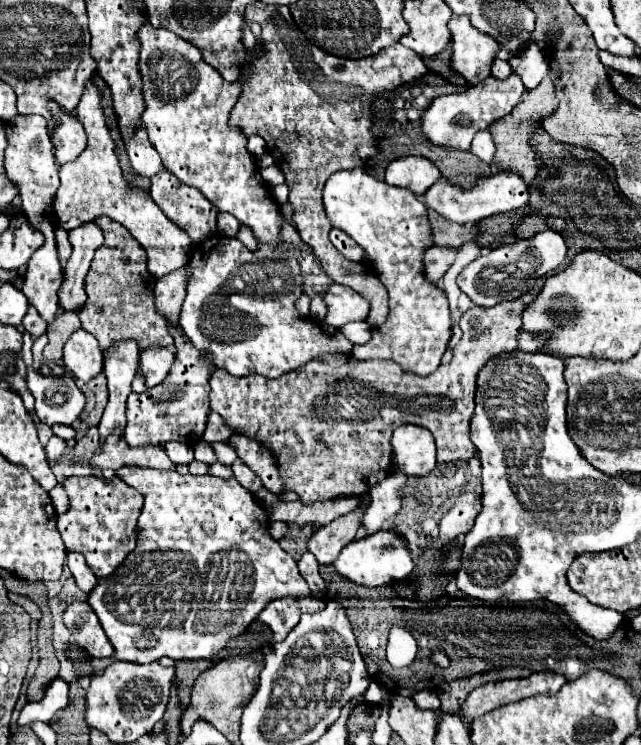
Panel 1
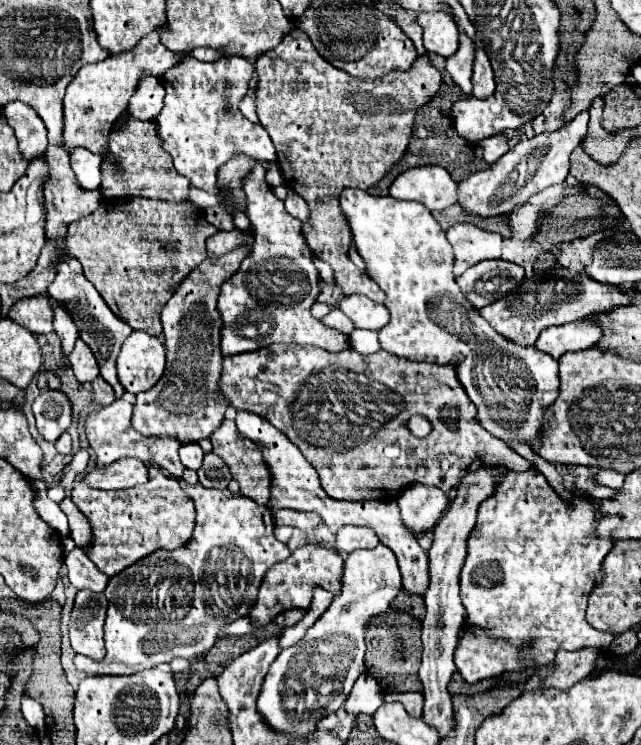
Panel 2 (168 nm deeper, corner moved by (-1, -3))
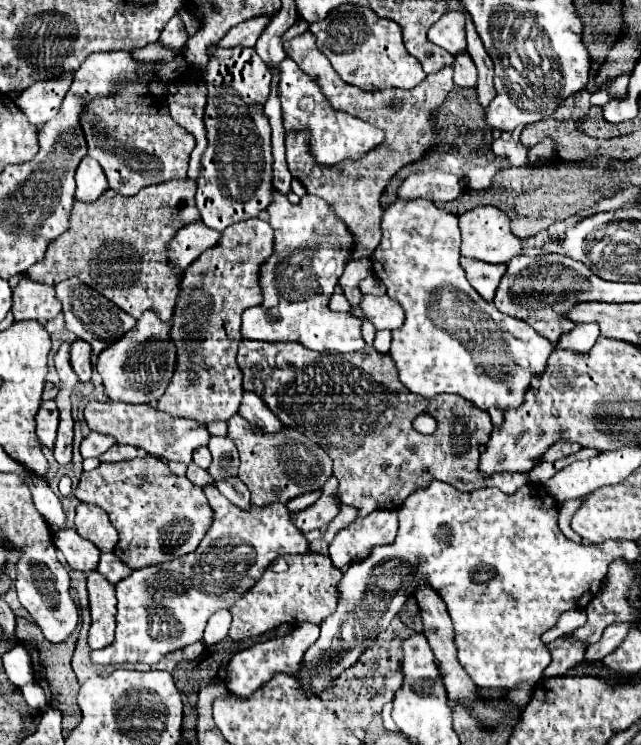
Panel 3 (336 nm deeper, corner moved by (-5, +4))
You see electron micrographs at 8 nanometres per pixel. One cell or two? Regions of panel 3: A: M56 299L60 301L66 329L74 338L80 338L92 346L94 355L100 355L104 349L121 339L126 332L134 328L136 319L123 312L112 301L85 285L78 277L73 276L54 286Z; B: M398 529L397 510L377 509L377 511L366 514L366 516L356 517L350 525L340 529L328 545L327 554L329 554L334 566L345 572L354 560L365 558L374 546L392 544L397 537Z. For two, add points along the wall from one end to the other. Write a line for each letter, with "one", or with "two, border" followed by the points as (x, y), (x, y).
A: one
B: one

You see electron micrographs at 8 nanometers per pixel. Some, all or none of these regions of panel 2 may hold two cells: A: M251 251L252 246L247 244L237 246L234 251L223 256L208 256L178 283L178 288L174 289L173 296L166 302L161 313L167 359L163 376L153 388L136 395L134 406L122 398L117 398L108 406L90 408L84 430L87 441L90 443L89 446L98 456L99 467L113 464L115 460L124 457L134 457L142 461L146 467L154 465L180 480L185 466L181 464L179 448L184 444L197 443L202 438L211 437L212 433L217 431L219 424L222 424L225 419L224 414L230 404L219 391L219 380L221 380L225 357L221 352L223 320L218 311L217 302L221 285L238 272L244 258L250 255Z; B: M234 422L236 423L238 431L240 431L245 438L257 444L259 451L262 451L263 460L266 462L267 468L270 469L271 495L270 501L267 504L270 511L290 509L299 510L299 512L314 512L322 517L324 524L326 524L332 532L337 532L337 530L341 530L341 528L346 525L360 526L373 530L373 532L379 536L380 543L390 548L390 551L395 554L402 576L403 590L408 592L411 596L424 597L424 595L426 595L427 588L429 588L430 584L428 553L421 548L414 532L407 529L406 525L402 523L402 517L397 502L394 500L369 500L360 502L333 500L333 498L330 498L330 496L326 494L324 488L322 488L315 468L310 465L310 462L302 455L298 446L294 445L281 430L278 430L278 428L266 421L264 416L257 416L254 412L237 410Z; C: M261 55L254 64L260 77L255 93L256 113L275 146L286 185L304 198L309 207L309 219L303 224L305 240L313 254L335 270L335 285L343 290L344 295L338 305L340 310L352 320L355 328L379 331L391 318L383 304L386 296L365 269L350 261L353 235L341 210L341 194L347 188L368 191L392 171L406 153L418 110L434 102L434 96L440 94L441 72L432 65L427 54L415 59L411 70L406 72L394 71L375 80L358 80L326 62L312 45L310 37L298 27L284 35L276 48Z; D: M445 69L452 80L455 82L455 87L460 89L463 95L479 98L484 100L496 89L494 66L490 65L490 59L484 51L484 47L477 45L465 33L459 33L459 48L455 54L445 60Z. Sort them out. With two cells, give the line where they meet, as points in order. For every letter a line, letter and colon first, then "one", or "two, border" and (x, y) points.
A: two, border (133, 406), (130, 422), (137, 431), (143, 435), (173, 435), (183, 444)
B: one
C: two, border (344, 296), (353, 293), (363, 294), (376, 302), (382, 303)
D: two, border (476, 44), (472, 63), (471, 96)

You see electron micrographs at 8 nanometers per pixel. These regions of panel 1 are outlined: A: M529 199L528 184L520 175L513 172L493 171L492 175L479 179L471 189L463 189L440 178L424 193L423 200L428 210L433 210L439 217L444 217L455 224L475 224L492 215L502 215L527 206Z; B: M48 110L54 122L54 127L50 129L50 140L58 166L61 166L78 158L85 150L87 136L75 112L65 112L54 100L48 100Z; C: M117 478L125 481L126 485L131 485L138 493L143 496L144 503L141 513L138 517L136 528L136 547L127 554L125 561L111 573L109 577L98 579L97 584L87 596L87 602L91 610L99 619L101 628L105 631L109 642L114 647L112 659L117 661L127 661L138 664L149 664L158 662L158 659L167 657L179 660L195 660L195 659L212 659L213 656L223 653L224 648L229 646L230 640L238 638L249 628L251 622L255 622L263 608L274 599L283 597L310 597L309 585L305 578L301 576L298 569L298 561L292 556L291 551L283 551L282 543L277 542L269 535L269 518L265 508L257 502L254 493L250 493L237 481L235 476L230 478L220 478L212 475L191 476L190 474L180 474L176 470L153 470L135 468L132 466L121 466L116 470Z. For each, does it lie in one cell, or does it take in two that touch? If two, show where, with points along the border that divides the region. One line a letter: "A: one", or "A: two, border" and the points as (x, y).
A: one
B: one
C: one

